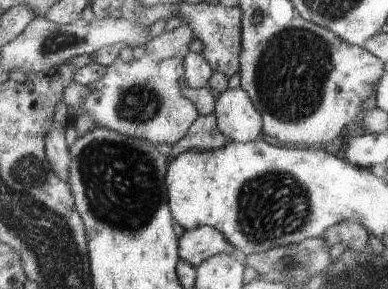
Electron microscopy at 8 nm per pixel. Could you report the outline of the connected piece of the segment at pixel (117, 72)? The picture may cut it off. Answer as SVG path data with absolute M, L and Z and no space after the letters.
M146 52L142 59L132 59L124 63L118 57L107 73L96 83L88 85L88 95L78 110L68 112L71 122L83 114L90 114L102 128L124 136L139 138L159 146L161 143L174 146L190 132L191 126L198 119L198 111L192 101L182 95L180 79L186 70L182 58L172 57L164 60L154 58Z

